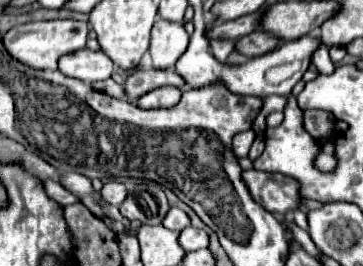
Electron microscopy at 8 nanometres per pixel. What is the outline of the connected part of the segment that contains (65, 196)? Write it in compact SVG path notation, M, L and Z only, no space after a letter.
M48 178L42 179L42 182L48 197L62 206L65 207L79 202L78 198L76 198L71 192L68 192L68 190L66 190L60 183Z

